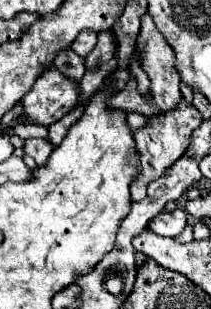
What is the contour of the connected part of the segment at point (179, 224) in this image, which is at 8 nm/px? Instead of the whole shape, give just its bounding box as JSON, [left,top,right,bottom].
[150,209,188,237]

